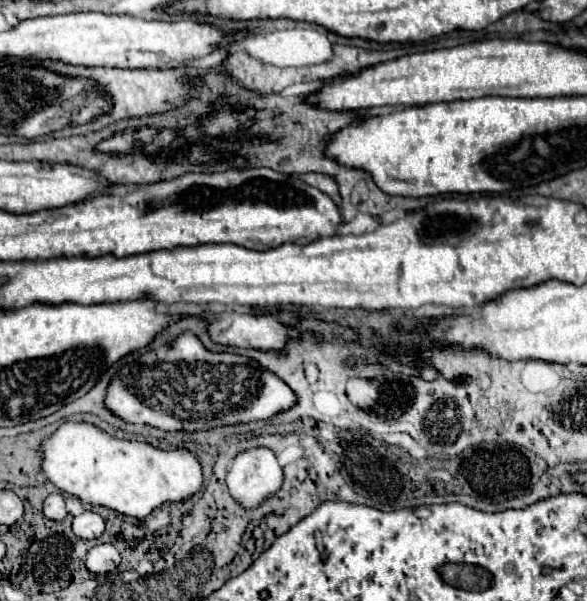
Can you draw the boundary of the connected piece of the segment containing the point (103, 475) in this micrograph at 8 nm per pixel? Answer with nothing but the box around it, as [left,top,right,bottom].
[41,423,203,519]

